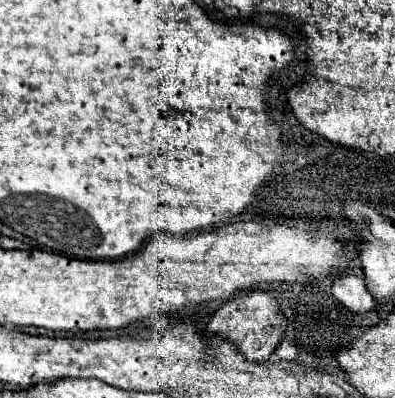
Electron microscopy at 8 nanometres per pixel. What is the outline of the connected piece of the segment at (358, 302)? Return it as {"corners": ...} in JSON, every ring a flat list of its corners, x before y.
{"corners":[[355,258,351,268,333,282,333,296,355,314,367,314,377,308,375,298,367,292,359,258]]}

